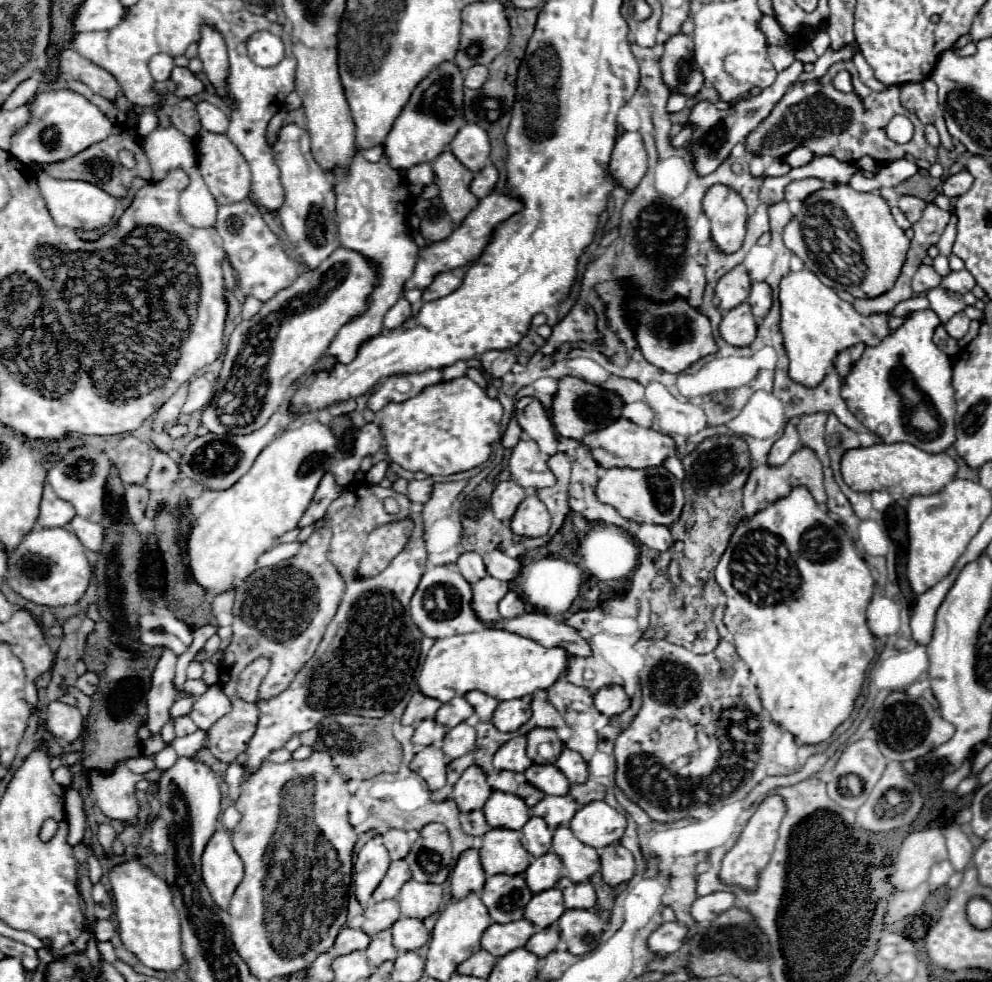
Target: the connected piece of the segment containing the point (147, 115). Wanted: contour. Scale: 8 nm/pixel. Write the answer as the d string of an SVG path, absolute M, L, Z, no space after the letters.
M141 112L139 124L137 124L137 132L139 132L141 136L147 136L147 134L153 132L155 128L157 128L157 118L155 118L155 114L151 114L151 112Z

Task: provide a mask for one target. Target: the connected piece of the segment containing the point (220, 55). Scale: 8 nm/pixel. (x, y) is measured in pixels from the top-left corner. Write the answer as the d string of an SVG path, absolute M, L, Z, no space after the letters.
M209 26L201 30L199 60L203 62L205 74L219 90L219 96L227 98L227 94L223 94L223 82L227 82L227 46L223 42L223 36Z

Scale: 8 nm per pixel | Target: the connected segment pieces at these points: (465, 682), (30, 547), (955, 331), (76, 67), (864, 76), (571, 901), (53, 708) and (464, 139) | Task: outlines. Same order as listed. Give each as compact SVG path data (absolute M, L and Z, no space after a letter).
M489 628L435 640L423 662L417 686L421 694L439 702L447 702L453 696L463 696L471 690L485 692L497 700L511 700L531 696L535 690L547 690L557 682L565 668L567 652L563 648L545 648L517 634Z
M33 528L9 554L7 584L23 598L43 606L75 604L87 590L91 566L83 544L67 528Z
M959 312L949 322L945 322L945 330L949 332L951 338L961 340L967 334L967 330L969 330L969 318L963 312Z
M63 48L59 52L59 70L69 74L71 78L87 84L95 94L107 98L107 100L115 100L119 96L119 84L115 82L115 78L111 78L111 74L107 74L107 70L95 66L93 62L85 60L83 56L79 56L73 48Z
M853 42L851 44L851 48L853 48L853 62L855 62L855 66L857 66L857 70L859 70L859 76L861 76L861 82L863 84L867 84L871 90L875 90L875 92L879 92L879 90L885 90L887 86L883 86L883 82L879 82L875 76L873 76L873 70L869 68L869 64L865 62L865 58L861 56L861 52L859 52L859 48L857 48L857 42Z
M561 878L557 882L557 888L563 892L565 898L565 908L581 908L581 910L591 910L595 906L595 888L591 882L571 882L569 878Z
M51 702L47 706L47 726L53 736L73 742L83 732L83 718L75 706L63 702Z
M465 124L449 144L455 158L471 172L479 172L489 158L489 136L481 126Z

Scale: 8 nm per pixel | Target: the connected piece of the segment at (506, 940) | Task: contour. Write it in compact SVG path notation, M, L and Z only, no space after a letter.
M525 918L509 924L491 924L483 932L481 948L499 958L511 950L523 948L533 934L535 934L535 926L531 926L531 922L527 922Z

